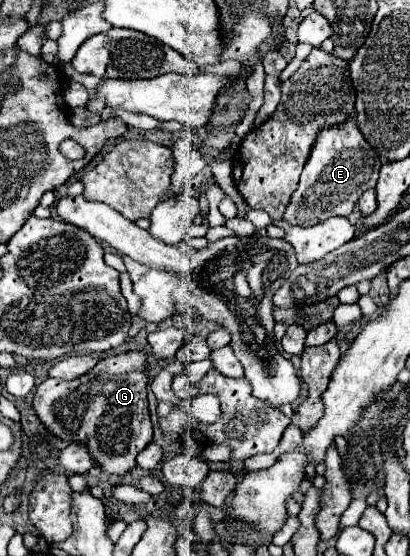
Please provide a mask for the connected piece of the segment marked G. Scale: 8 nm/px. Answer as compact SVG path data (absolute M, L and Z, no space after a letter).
M124 352L100 360L88 374L76 380L46 378L34 392L32 406L44 428L64 442L88 444L98 468L110 476L124 476L136 468L136 456L152 442L144 376L146 354Z

